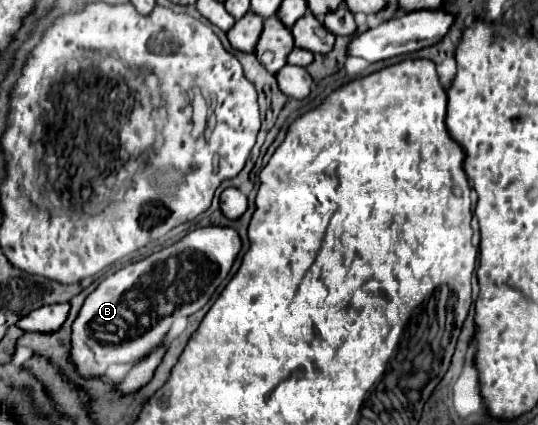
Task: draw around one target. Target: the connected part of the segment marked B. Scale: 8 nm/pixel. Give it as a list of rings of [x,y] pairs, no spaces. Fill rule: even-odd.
[[[230,226],[196,228],[180,242],[106,276],[84,300],[72,324],[70,360],[76,372],[82,378],[98,378],[112,364],[136,362],[152,352],[176,318],[198,312],[212,298],[240,248],[242,240]]]

